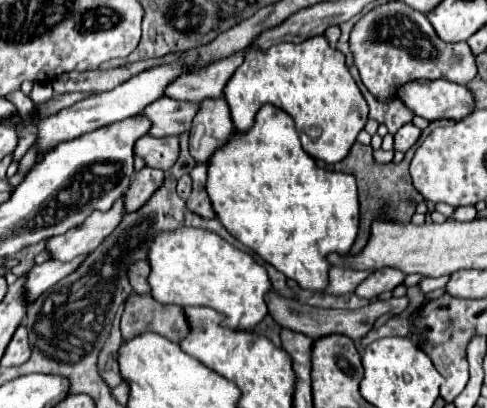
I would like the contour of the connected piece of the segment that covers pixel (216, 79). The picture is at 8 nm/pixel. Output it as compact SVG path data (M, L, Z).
M238 50L222 60L214 60L202 66L196 72L188 72L186 76L174 80L170 88L166 88L166 96L174 100L202 102L206 98L220 98L226 82L234 74L234 70L244 62L246 50Z

